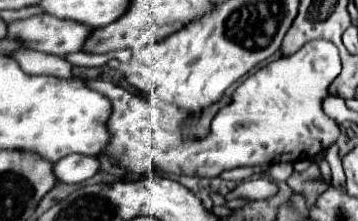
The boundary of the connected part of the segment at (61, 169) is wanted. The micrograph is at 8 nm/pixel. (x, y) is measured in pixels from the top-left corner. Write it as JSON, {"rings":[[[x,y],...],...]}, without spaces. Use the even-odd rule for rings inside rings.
{"rings":[[[69,154],[53,166],[55,178],[65,184],[81,184],[93,178],[97,170],[99,170],[99,160],[95,156],[83,156],[83,154]]]}

